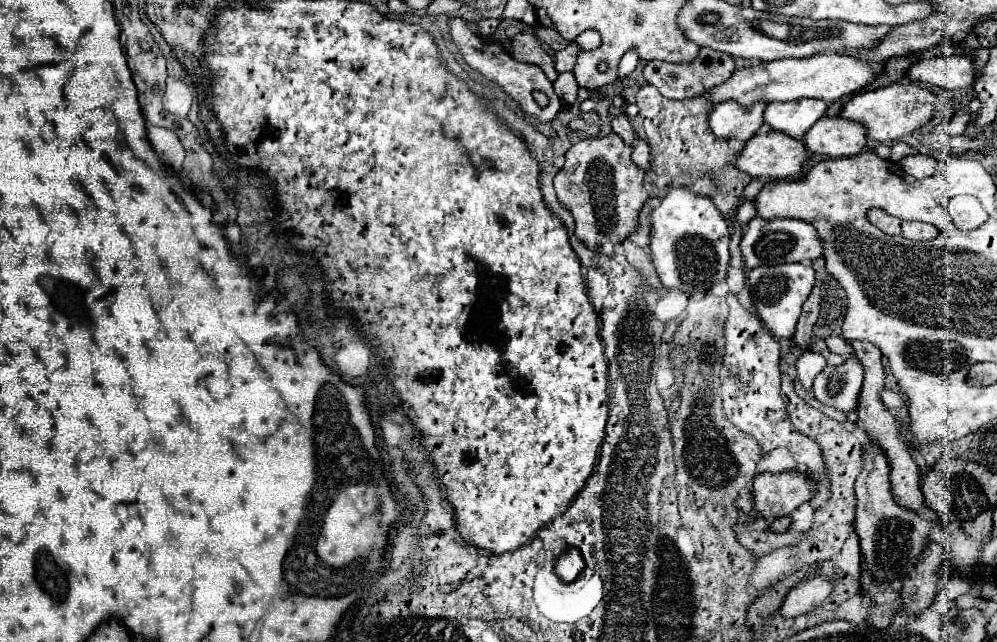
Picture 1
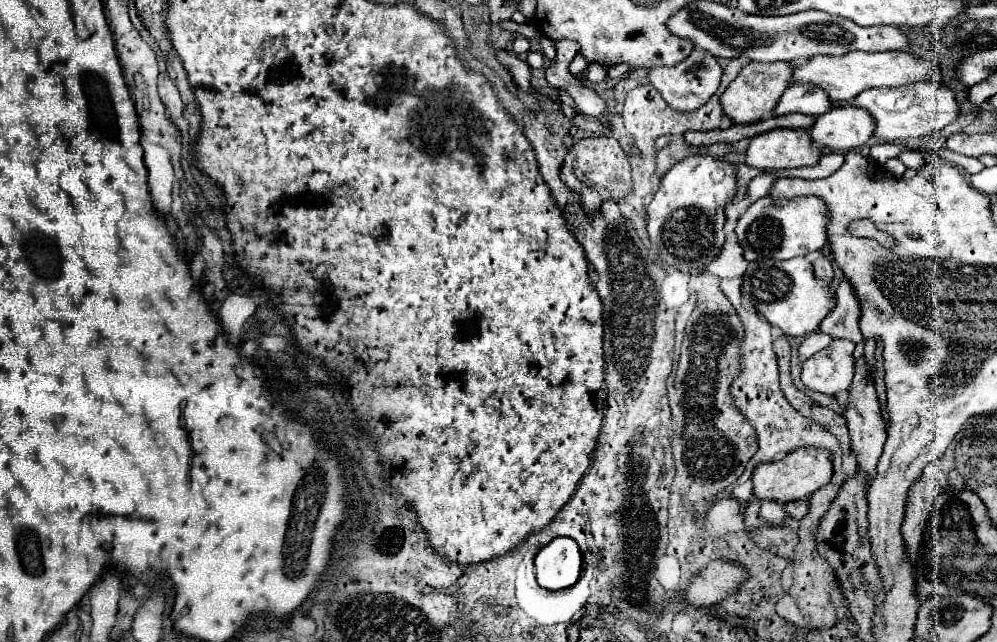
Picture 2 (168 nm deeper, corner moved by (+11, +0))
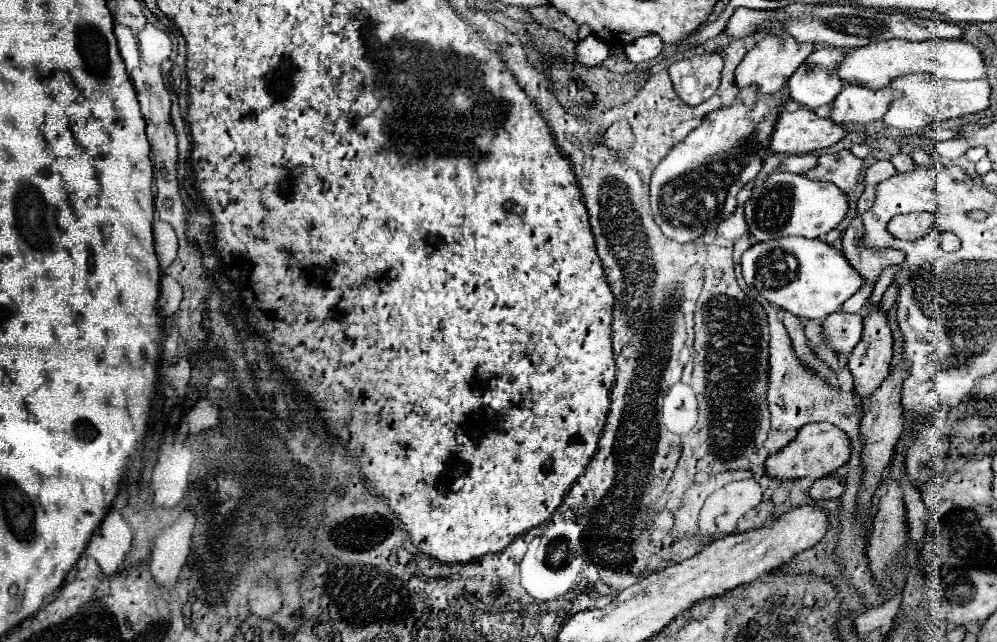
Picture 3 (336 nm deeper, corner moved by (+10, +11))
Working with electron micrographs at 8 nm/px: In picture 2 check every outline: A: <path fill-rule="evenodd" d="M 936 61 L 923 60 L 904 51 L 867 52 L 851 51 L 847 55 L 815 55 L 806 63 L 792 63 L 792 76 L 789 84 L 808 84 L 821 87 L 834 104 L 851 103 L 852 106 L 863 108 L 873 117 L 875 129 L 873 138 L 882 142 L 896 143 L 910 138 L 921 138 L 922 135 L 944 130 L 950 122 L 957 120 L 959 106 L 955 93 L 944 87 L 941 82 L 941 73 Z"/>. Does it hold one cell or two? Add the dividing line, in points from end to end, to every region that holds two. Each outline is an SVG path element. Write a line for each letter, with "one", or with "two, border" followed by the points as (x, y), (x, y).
A: two, border (939, 83), (926, 79), (895, 86), (866, 88), (861, 90), (849, 102)

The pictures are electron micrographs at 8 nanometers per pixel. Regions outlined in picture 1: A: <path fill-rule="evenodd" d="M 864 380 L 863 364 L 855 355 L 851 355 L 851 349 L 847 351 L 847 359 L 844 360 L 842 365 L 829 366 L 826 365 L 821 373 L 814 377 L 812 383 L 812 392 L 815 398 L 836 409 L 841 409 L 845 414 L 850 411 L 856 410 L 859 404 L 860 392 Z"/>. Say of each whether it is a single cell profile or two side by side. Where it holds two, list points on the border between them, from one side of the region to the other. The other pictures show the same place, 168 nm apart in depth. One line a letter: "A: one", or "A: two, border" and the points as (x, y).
A: one

